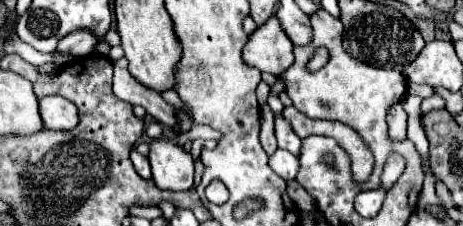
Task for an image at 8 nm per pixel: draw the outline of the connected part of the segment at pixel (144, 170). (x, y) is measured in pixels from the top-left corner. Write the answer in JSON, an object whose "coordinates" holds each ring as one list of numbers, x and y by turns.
{"coordinates":[[132,150,132,156,130,156,130,160,132,160,132,166,134,166,134,170,144,178,144,180,150,180,152,178,152,172,150,172,150,164,148,164,148,158,146,156,140,156,136,150]]}

